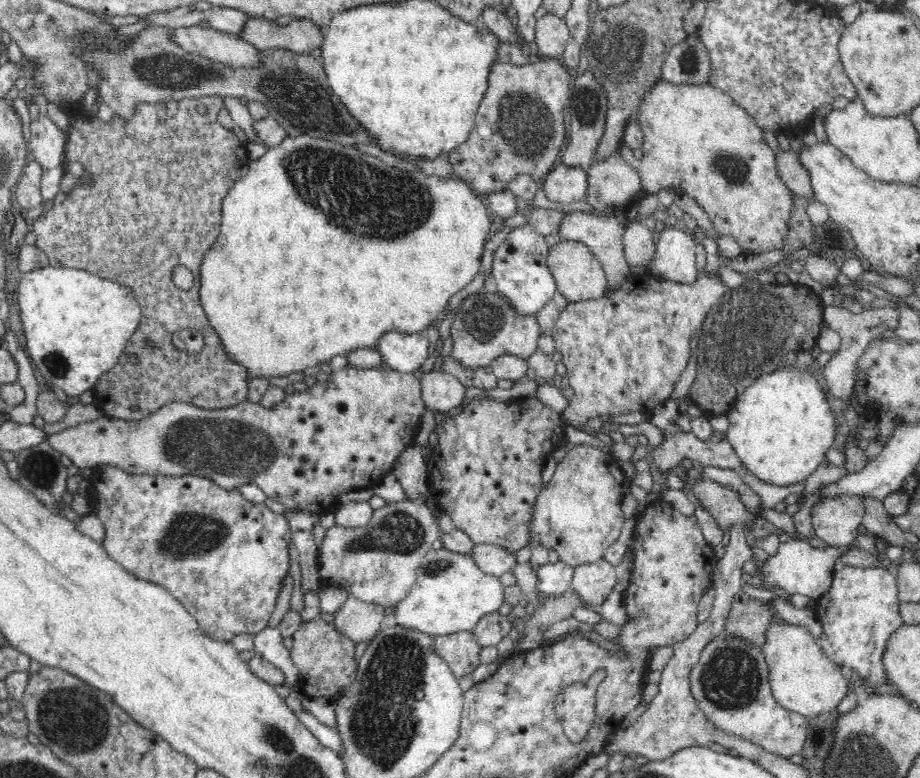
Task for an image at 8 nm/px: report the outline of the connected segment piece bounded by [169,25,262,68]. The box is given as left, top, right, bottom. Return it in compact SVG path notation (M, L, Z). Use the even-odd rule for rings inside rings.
M200 25L178 27L169 33L169 40L182 51L233 68L256 65L262 56L262 52L242 41L237 34L223 34L212 27L204 28Z

